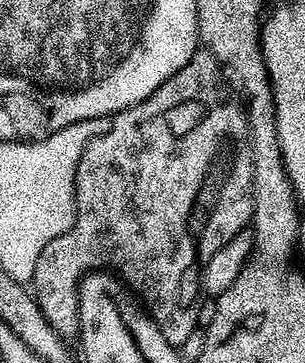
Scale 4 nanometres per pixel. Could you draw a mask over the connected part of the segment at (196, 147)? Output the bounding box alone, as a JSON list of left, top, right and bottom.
[32,47,254,347]

